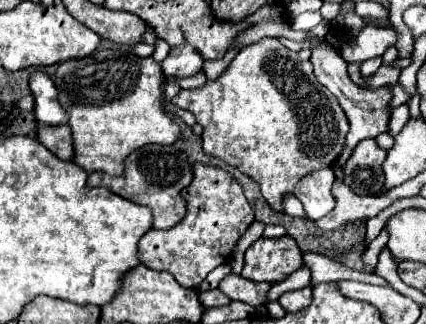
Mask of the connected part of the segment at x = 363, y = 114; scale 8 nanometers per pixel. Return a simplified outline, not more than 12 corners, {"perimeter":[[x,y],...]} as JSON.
{"perimeter":[[309,37],[315,77],[339,99],[349,133],[333,169],[361,139],[387,131],[391,93],[369,93],[321,37]]}

